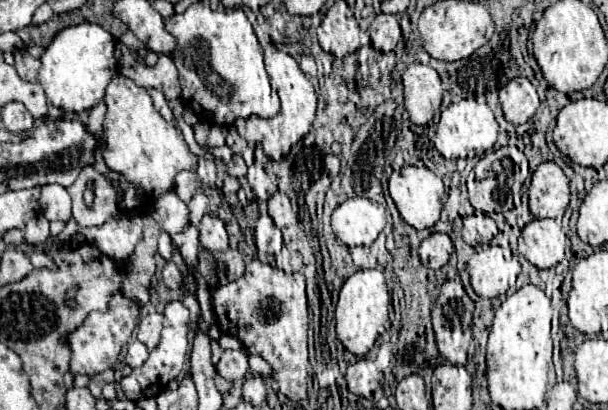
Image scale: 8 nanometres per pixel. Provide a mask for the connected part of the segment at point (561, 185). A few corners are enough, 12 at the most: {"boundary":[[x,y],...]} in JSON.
{"boundary":[[555,162],[535,168],[529,208],[535,218],[561,218],[569,178]]}

